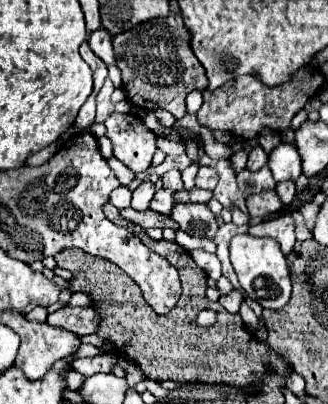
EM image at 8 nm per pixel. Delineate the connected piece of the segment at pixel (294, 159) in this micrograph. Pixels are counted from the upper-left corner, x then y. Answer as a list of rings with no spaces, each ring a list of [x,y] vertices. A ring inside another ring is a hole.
[[[282,141],[272,149],[268,157],[268,167],[276,181],[296,181],[302,173],[302,157],[298,157],[298,149],[292,143]]]

